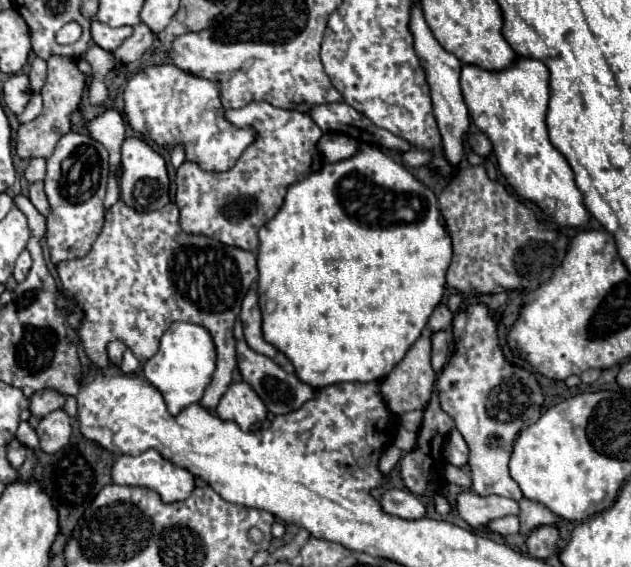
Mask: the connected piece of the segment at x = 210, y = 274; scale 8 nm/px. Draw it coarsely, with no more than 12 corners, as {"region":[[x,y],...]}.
{"region":[[118,199],[58,277],[88,359],[142,363],[174,321],[210,331],[216,409],[256,255]]}

